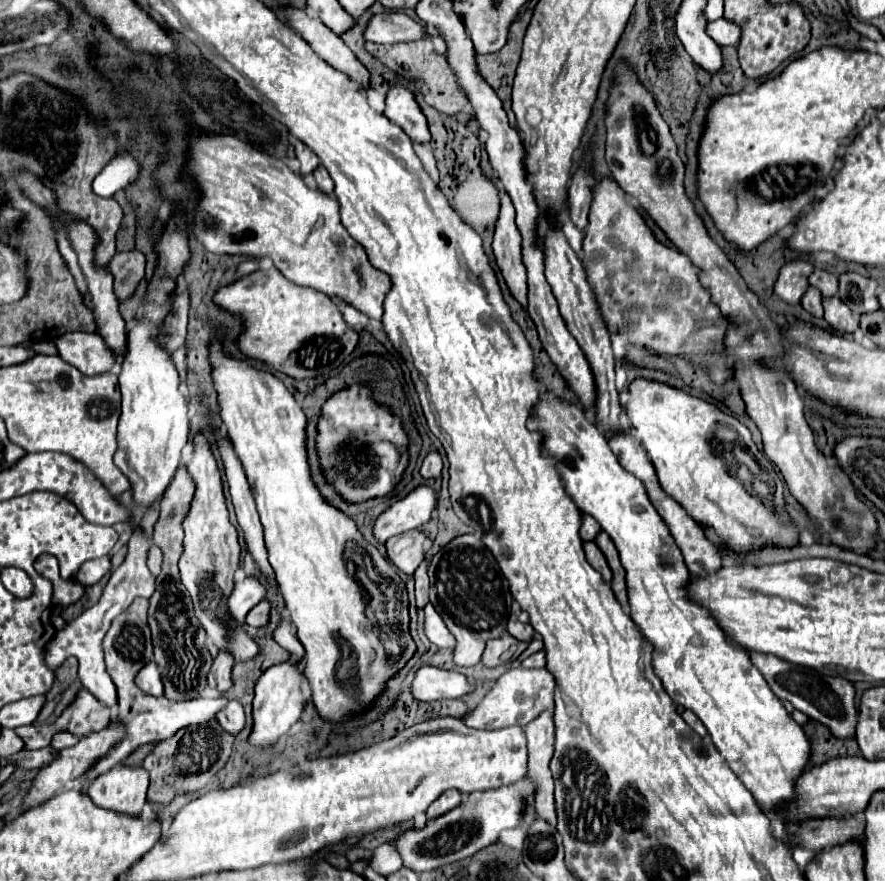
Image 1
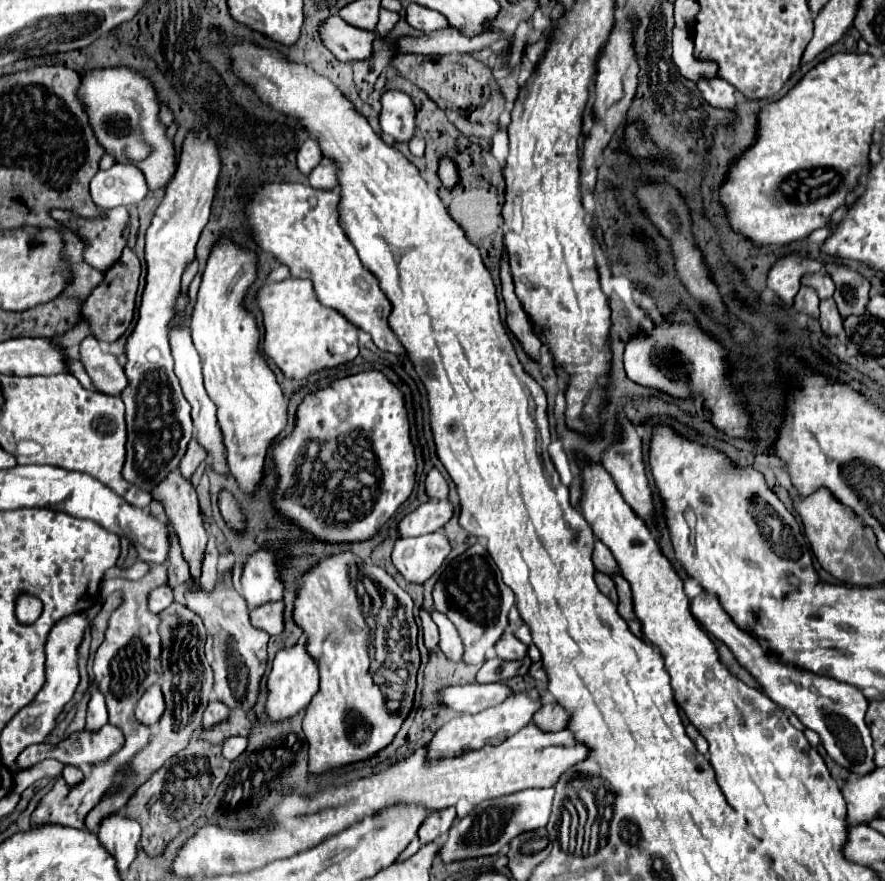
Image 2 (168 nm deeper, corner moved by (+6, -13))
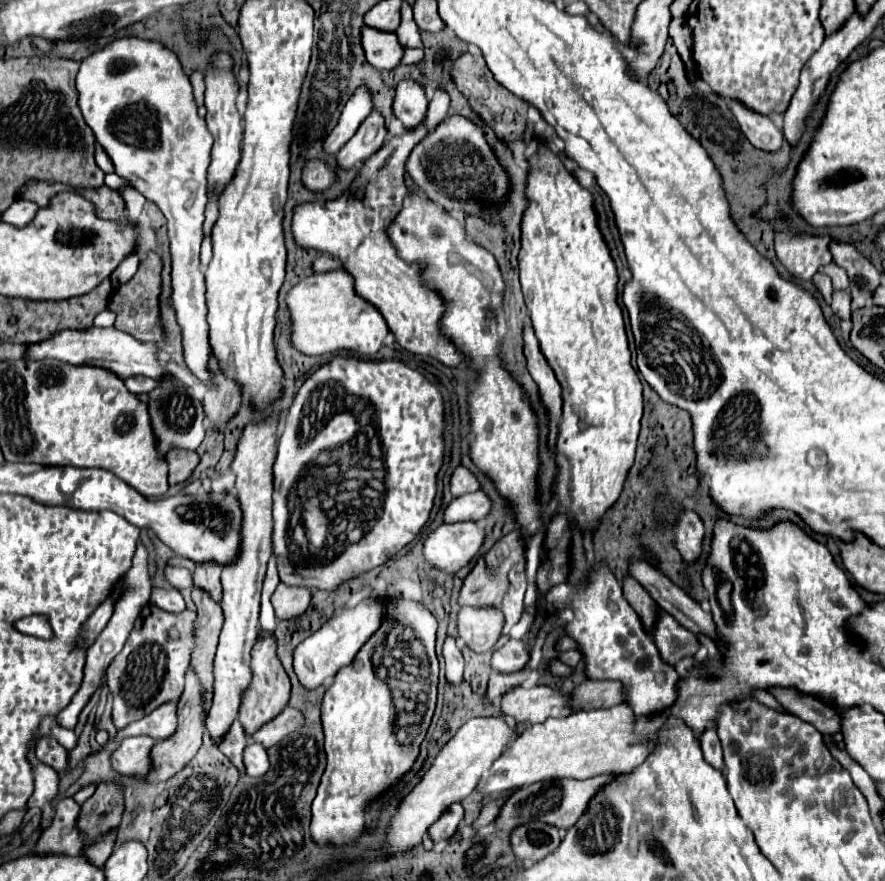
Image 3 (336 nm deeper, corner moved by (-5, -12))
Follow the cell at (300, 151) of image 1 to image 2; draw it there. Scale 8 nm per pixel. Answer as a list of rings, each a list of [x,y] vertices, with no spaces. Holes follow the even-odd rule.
[[[311,137],[303,143],[303,147],[297,153],[297,167],[301,169],[301,173],[309,175],[313,171],[313,167],[317,167],[317,163],[321,161],[321,157],[323,157],[321,147],[319,147],[317,139]]]

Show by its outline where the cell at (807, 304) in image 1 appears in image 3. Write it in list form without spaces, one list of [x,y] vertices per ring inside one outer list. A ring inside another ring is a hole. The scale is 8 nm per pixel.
[[[816,274],[812,278],[812,284],[816,286],[816,290],[822,294],[822,298],[826,300],[826,304],[830,304],[830,296],[832,296],[832,284],[830,284],[830,278],[824,276],[824,274]]]

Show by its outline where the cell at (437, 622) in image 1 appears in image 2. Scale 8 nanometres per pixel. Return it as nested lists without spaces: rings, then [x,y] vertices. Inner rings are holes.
[[[433,611],[431,617],[437,623],[439,633],[441,633],[439,649],[447,655],[447,659],[461,661],[461,657],[463,657],[463,643],[461,643],[461,637],[457,633],[457,627],[443,613],[439,613],[439,611]]]

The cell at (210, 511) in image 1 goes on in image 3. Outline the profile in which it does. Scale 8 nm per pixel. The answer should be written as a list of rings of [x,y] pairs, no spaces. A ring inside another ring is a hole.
[[[260,630],[256,646],[252,648],[252,686],[244,690],[244,698],[240,702],[240,714],[238,714],[238,720],[242,722],[246,734],[256,732],[262,724],[278,716],[280,710],[286,706],[288,696],[290,696],[290,680],[276,654],[276,636],[272,632]]]

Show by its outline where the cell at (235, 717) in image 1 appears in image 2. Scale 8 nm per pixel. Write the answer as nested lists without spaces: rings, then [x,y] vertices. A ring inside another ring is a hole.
[[[237,737],[237,739],[227,739],[227,741],[223,743],[223,755],[225,755],[225,759],[229,759],[229,761],[235,761],[245,749],[247,749],[247,739],[241,739],[241,737]]]

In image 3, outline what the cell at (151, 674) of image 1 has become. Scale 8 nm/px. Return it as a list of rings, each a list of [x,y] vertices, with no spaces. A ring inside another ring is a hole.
[[[164,702],[156,710],[152,710],[142,720],[132,722],[124,730],[118,730],[114,738],[114,744],[120,744],[126,736],[150,736],[150,738],[168,738],[176,730],[176,702]]]

